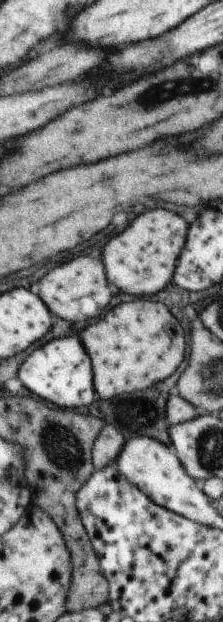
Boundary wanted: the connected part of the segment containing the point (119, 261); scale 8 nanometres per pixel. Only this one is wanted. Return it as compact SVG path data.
M151 209L135 219L121 235L113 237L103 251L109 281L135 297L155 295L173 281L179 255L187 245L187 221L167 209Z

